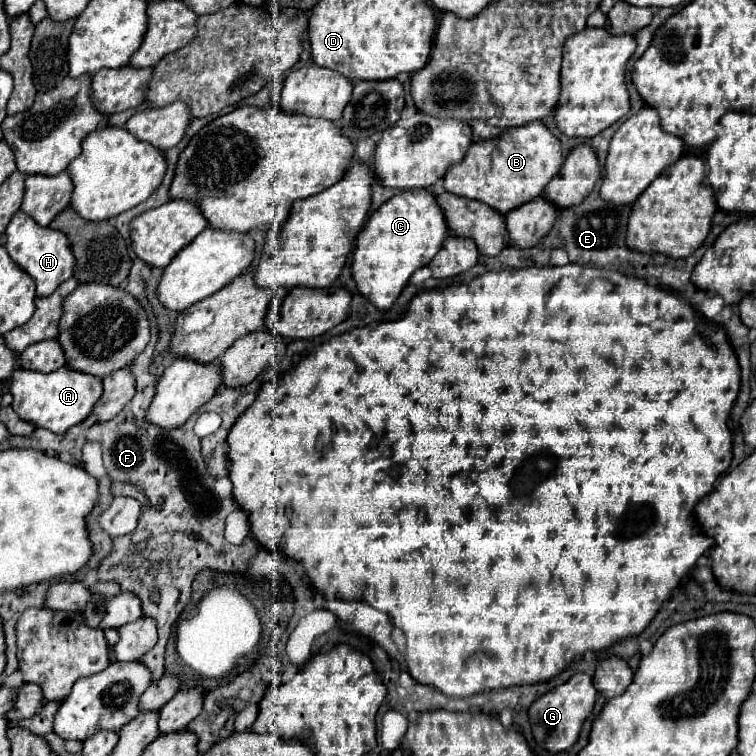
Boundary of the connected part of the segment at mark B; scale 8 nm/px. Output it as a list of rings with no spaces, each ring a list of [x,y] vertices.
[[[535,120],[527,126],[505,130],[499,138],[475,142],[467,156],[459,164],[451,166],[451,170],[447,170],[443,186],[451,194],[485,202],[499,214],[507,214],[509,210],[541,196],[543,188],[559,172],[561,164],[563,150],[559,140],[547,130],[543,122]]]

